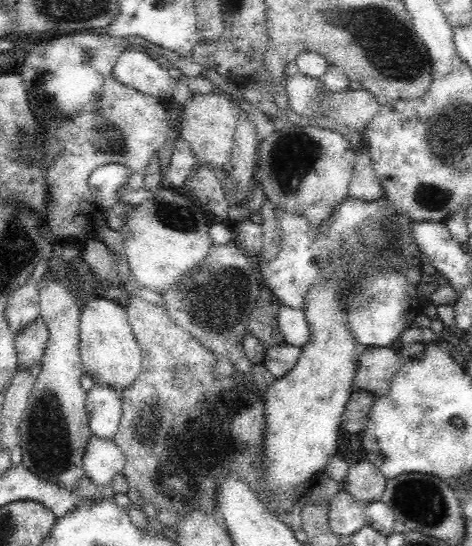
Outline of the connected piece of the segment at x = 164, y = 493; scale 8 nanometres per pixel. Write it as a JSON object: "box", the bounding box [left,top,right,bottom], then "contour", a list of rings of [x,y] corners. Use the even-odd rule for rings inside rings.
{"box":[111,277,345,530],"contour":[[[130,277],[121,284],[130,289],[126,299],[126,313],[133,335],[142,354],[141,371],[132,385],[125,387],[119,395],[122,415],[116,435],[111,439],[124,452],[126,461],[123,475],[128,487],[140,492],[143,500],[152,503],[156,510],[172,509],[180,517],[200,510],[215,518],[217,510],[217,481],[234,477],[246,482],[262,504],[282,520],[291,530],[301,529],[301,511],[306,502],[326,504],[345,487],[322,471],[304,484],[275,495],[276,491],[265,489],[266,468],[263,461],[263,439],[265,409],[263,393],[256,389],[244,389],[233,376],[216,376],[217,356],[206,349],[198,339],[176,324],[164,306],[145,301],[137,294],[135,280]]]}

